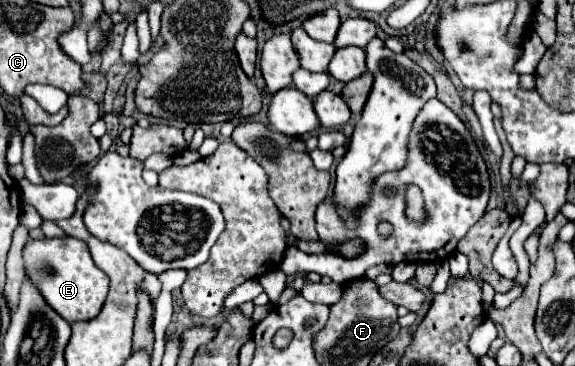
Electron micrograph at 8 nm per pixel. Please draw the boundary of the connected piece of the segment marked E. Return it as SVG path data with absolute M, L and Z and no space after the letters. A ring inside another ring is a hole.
M73 237L31 241L23 249L23 261L27 277L31 277L31 281L43 293L45 301L63 319L75 323L75 321L89 321L99 315L109 291L109 277L93 263L85 241Z

